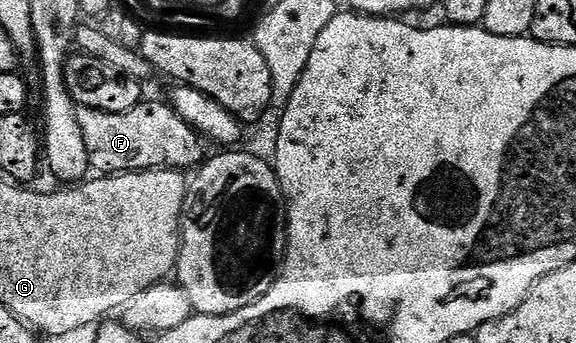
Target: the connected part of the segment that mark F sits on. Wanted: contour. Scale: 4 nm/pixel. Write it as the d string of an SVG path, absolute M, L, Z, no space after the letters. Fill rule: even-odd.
M141 100L130 111L121 113L77 108L78 124L82 127L90 166L97 174L115 175L141 169L188 171L205 160L200 134L173 111L171 104L148 100Z

